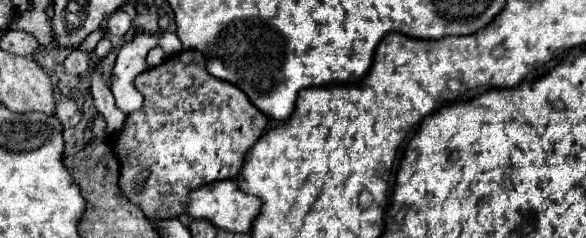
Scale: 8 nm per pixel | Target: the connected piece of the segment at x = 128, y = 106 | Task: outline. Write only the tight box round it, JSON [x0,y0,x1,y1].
[110,32,182,114]

